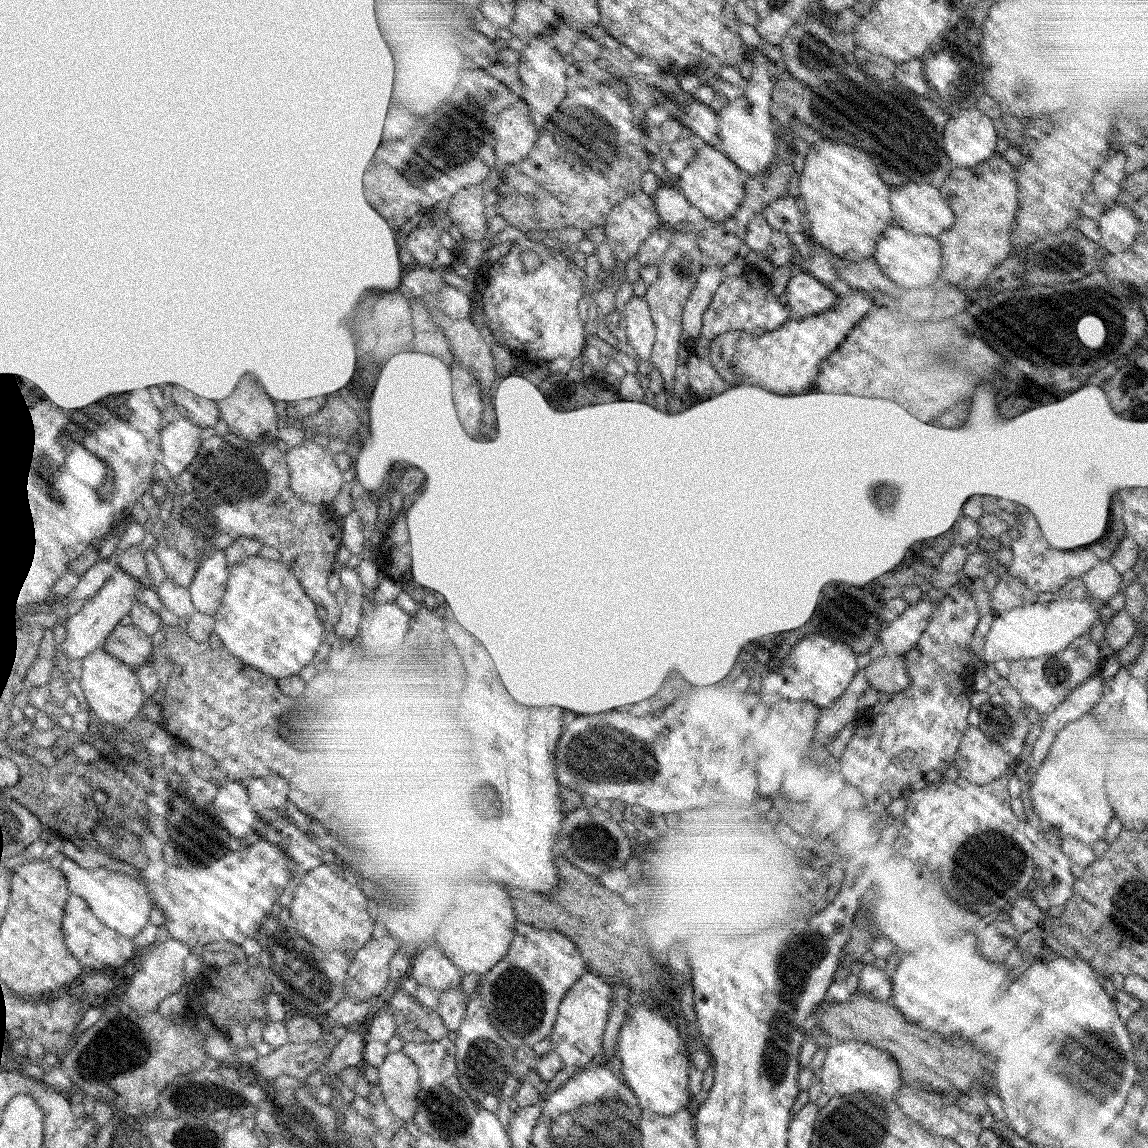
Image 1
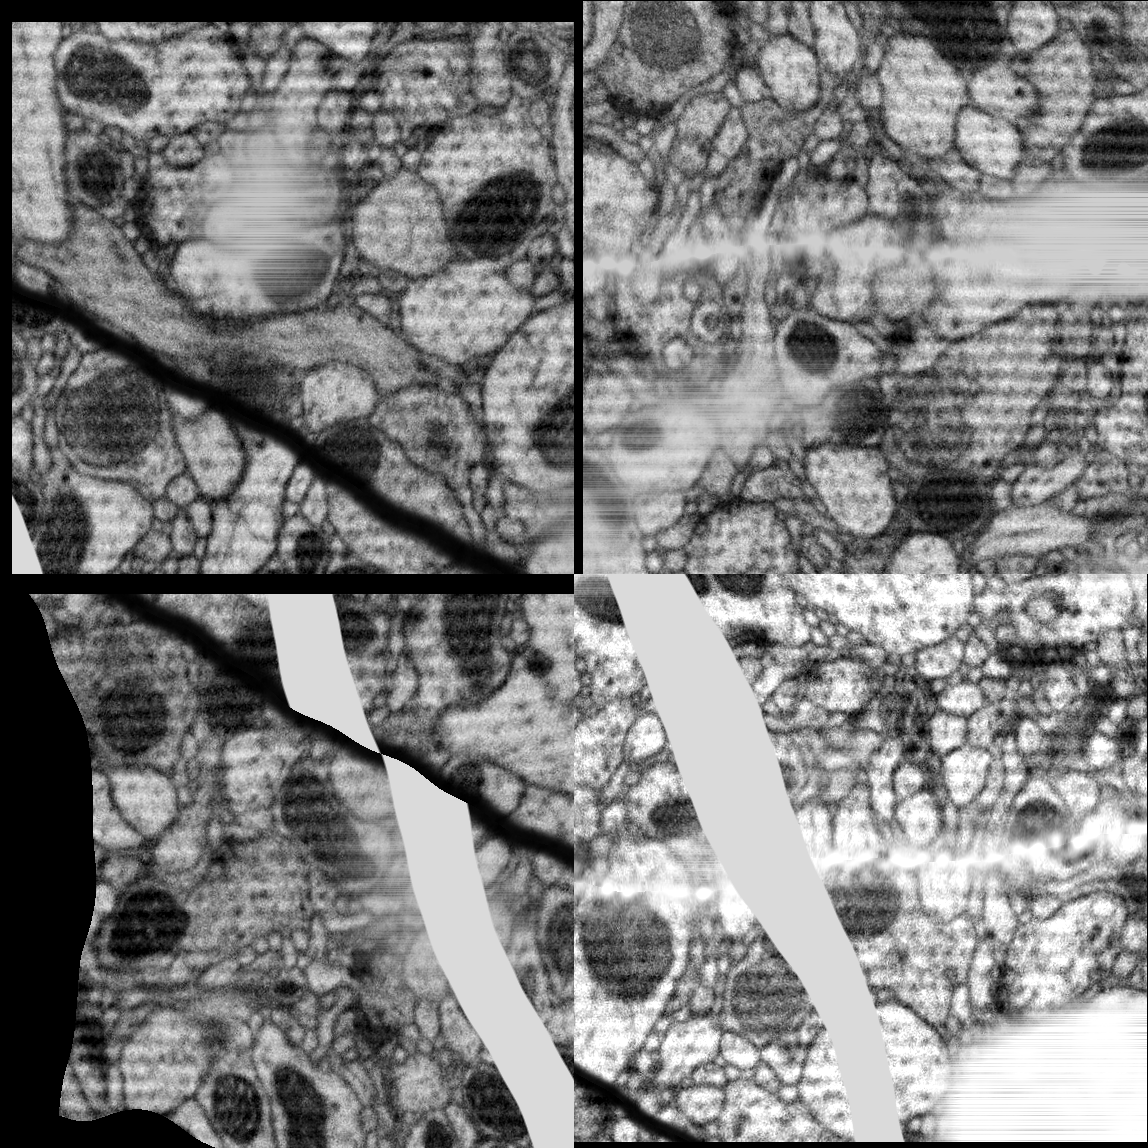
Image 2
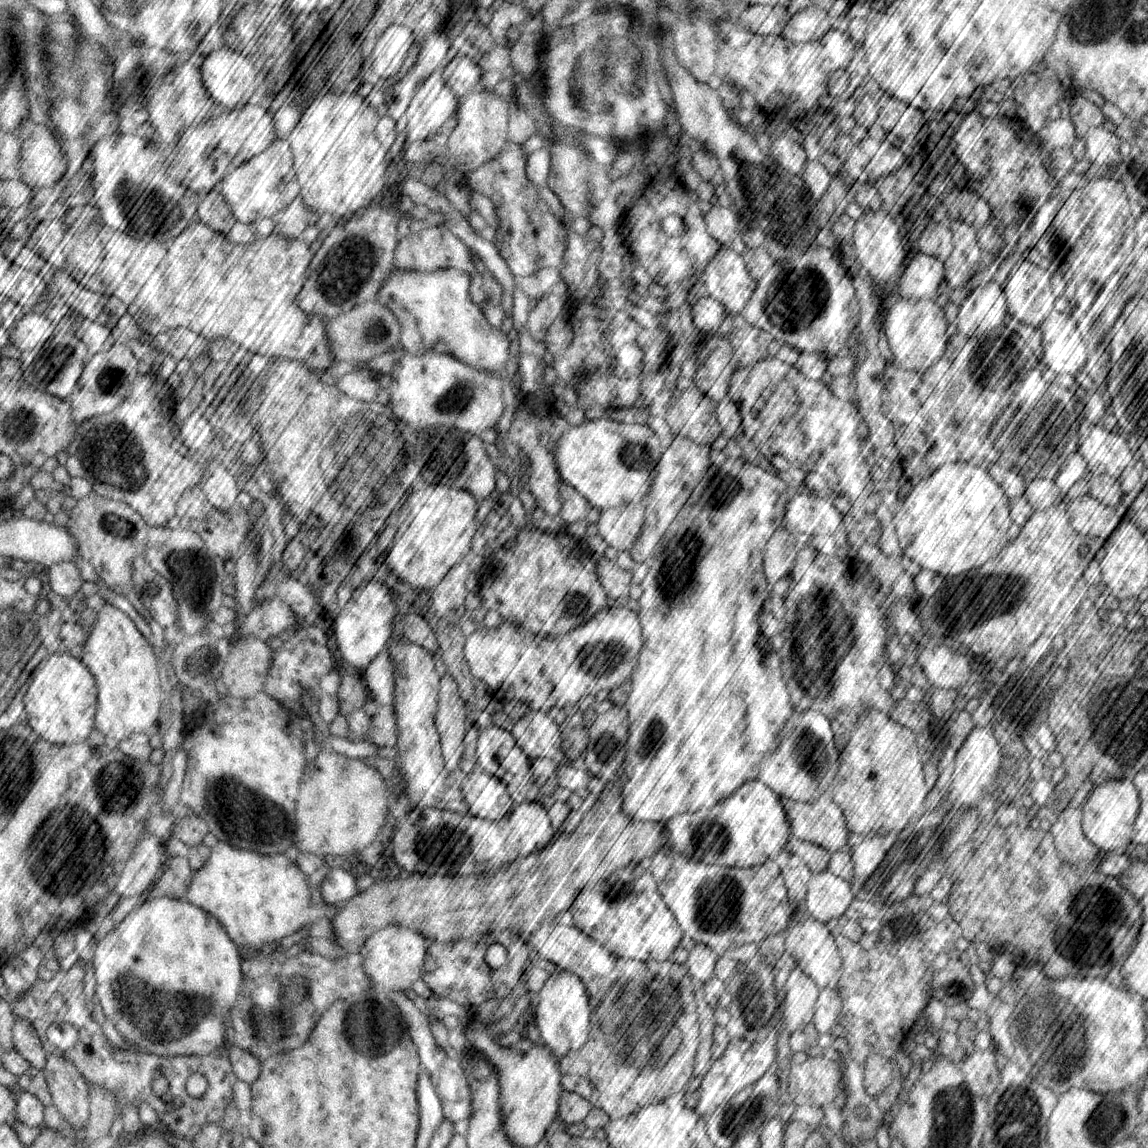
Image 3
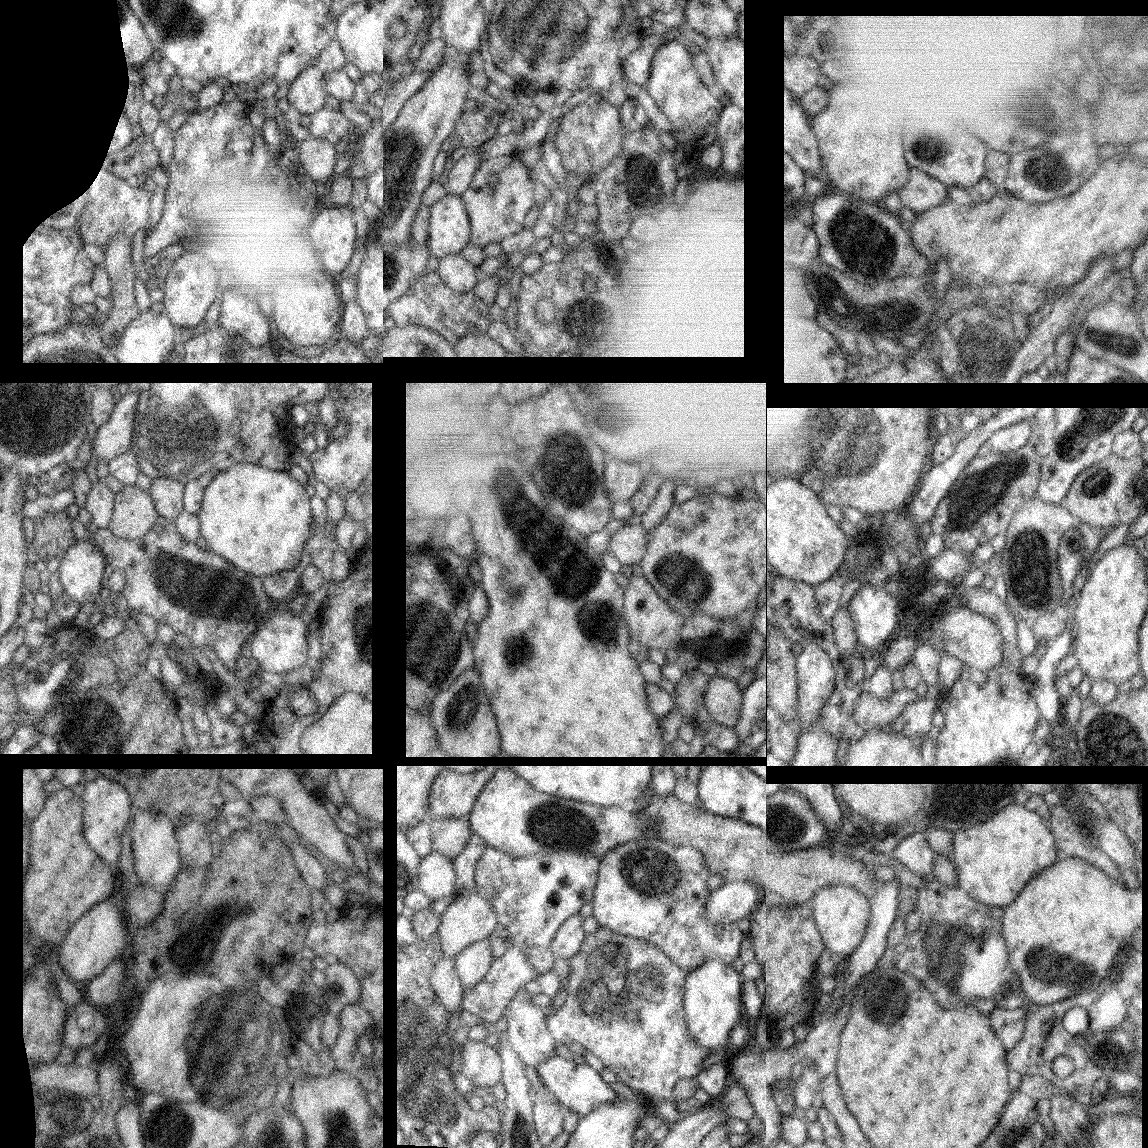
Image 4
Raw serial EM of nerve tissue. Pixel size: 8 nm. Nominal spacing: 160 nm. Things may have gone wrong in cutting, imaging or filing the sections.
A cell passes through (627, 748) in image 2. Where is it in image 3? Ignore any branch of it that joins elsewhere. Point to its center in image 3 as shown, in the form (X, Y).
(1102, 148)

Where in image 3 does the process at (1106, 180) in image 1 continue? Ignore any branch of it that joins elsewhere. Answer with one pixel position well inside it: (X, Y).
(132, 183)

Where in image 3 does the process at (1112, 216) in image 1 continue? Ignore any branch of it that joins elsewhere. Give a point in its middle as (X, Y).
(44, 160)

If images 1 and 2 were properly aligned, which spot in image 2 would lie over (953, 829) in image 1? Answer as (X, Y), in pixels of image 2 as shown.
(472, 163)

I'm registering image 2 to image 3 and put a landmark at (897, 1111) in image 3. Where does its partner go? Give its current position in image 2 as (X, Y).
(363, 1112)

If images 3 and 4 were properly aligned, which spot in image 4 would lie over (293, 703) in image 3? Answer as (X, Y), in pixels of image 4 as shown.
(936, 675)

